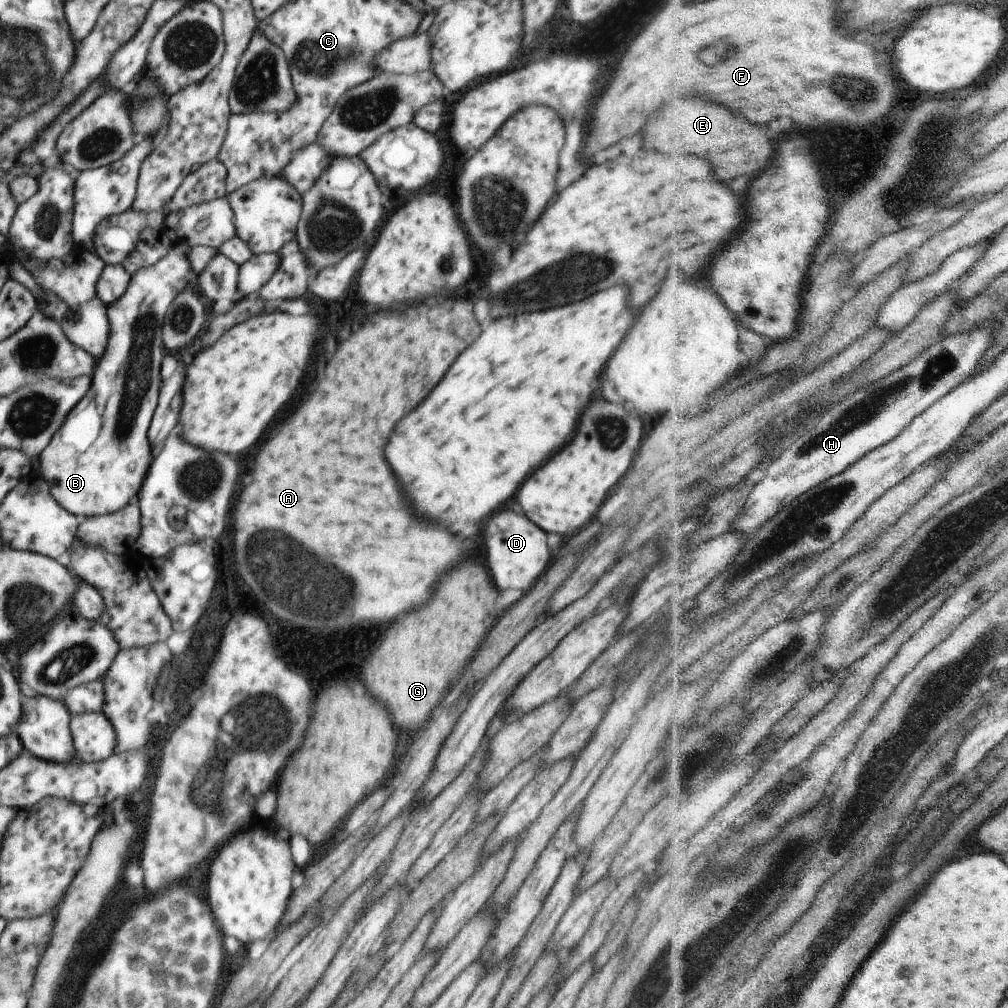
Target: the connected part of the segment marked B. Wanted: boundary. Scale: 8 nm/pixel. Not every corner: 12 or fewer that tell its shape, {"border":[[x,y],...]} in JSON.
{"border":[[173,246],[106,306],[89,391],[34,459],[81,519],[149,471]]}

